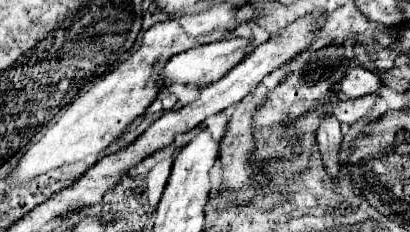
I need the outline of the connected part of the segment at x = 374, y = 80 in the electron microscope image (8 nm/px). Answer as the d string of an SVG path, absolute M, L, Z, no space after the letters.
M354 66L346 72L342 82L336 84L336 92L340 98L350 100L350 98L374 94L380 86L382 86L382 80L374 72L362 68L362 66Z

